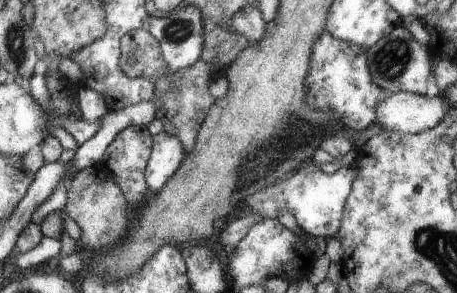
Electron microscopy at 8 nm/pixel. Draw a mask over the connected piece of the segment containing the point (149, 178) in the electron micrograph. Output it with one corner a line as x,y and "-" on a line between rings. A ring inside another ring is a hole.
165,131
152,136
152,153
145,169
145,182
156,194
160,192
188,157
184,144

